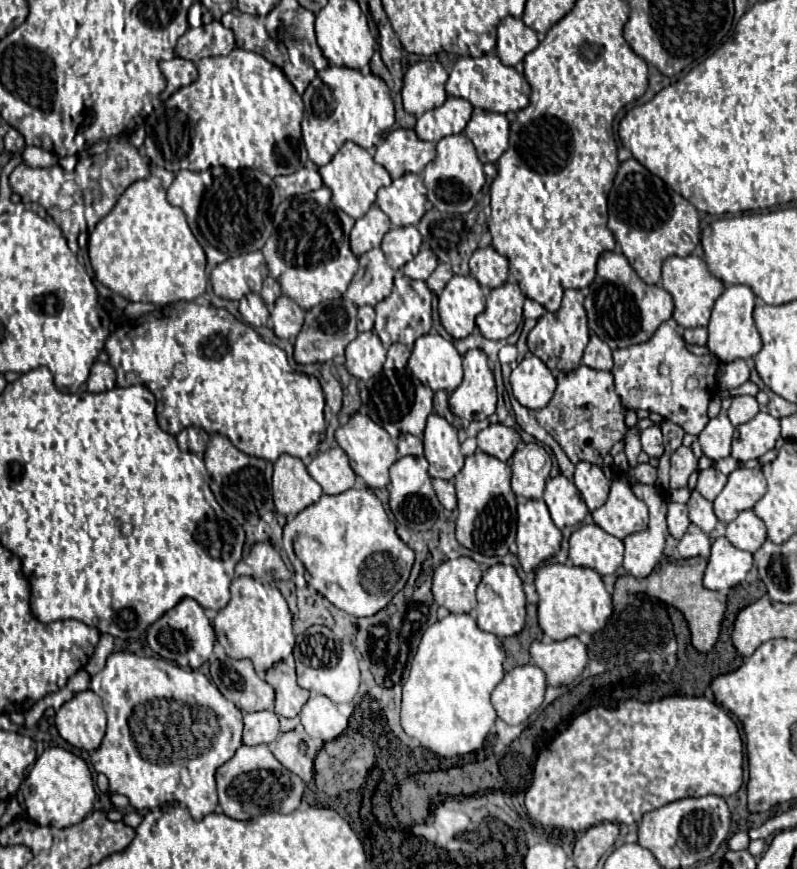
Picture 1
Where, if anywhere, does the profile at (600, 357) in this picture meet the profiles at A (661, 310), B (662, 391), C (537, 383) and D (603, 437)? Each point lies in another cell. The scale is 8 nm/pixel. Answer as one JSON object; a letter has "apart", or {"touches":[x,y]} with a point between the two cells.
{"A":{"touches":[602,340]},"B":{"touches":[613,360]},"C":"apart","D":{"touches":[595,368]}}

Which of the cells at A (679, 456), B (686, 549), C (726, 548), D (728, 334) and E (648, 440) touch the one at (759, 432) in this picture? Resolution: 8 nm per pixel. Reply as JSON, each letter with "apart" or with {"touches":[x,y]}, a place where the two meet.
{"A":"apart","B":"apart","C":"apart","D":"apart","E":"apart"}

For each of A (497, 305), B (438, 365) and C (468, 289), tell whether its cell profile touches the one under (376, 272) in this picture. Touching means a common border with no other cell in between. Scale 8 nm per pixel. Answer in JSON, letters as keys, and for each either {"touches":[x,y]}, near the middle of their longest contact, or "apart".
{"A":"apart","B":"apart","C":"apart"}

